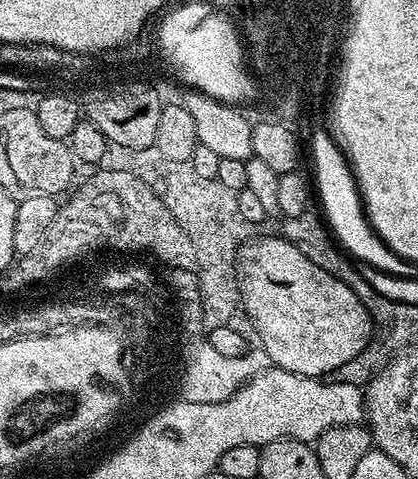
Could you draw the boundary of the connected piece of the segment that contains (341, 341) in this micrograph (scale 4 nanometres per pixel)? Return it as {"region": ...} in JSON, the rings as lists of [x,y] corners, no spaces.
{"region":[[[273,237],[268,245],[258,245],[258,247],[249,247],[245,251],[245,264],[239,265],[237,271],[241,274],[239,288],[241,288],[241,303],[245,306],[245,311],[249,314],[252,330],[258,331],[263,336],[263,342],[269,347],[269,354],[272,359],[277,359],[274,364],[277,369],[282,371],[290,371],[296,375],[308,375],[310,377],[329,377],[332,376],[335,369],[339,369],[351,361],[351,357],[358,357],[359,353],[363,353],[369,341],[374,338],[375,328],[373,319],[367,313],[367,309],[363,305],[363,301],[359,301],[359,297],[355,297],[355,293],[351,293],[351,289],[347,285],[343,285],[343,281],[331,277],[331,273],[324,272],[319,269],[308,257],[303,253],[299,253],[299,249],[287,242],[284,237]]]}

